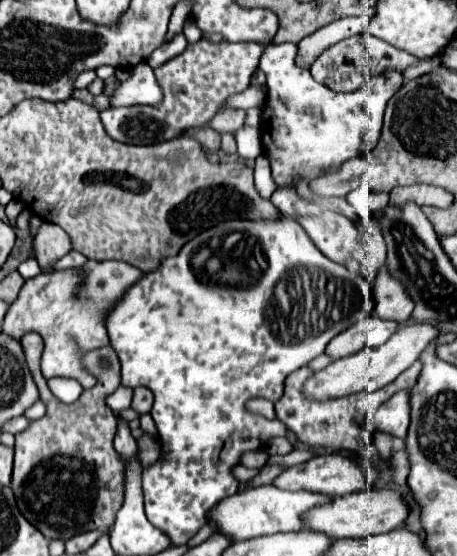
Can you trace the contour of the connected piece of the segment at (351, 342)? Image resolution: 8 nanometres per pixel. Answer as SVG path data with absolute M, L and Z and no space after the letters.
M374 312L364 318L362 322L356 322L342 334L338 334L326 348L326 354L332 358L350 356L354 352L360 352L364 346L380 346L384 344L394 332L398 330L398 322L382 320Z

